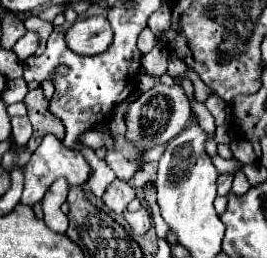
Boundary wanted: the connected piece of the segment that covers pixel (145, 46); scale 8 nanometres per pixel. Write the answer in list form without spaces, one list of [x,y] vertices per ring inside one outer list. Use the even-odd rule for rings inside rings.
[[[145,29],[141,35],[139,35],[137,40],[137,47],[143,55],[150,52],[154,48],[156,45],[154,40],[154,35],[149,35],[149,31],[147,31],[147,29]]]

